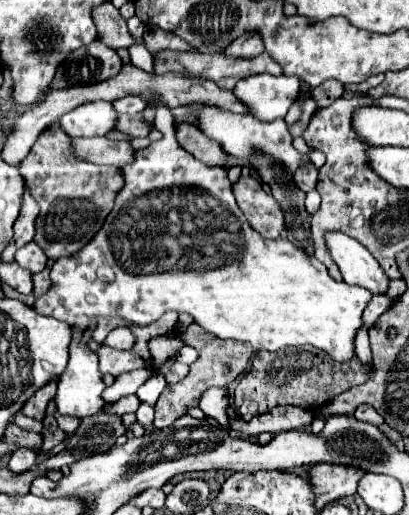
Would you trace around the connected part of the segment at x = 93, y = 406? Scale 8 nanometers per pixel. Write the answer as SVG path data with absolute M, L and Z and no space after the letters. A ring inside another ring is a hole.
M157 104L157 114L155 114L155 122L157 122L157 128L163 132L163 138L157 140L157 142L151 142L147 148L143 150L135 150L133 154L133 162L125 164L121 168L123 172L123 178L125 178L125 184L123 188L117 192L115 196L115 206L113 210L109 212L109 216L105 218L103 222L103 228L93 236L93 240L83 246L79 252L75 252L73 256L67 256L67 258L59 258L55 260L53 268L51 268L51 288L35 298L35 312L43 314L43 316L53 316L57 320L63 320L71 326L73 330L73 342L69 346L69 364L63 372L63 376L59 378L59 390L57 390L57 396L55 396L55 404L57 404L57 412L59 414L65 414L65 416L75 416L75 418L85 418L85 416L91 416L95 412L99 412L103 408L103 390L105 390L105 384L101 380L101 374L99 370L98 357L95 352L89 349L89 340L92 338L93 330L95 330L95 324L99 318L123 318L131 324L137 324L137 326L147 326L147 324L153 324L155 320L159 320L165 312L169 310L175 310L179 314L187 312L193 316L193 320L209 334L215 334L217 338L229 338L229 340L239 340L239 342L251 342L251 346L255 350L279 350L283 346L305 346L305 344L311 344L323 352L327 352L333 360L337 362L343 362L343 360L349 360L353 358L353 340L355 340L355 334L361 326L361 314L367 306L367 302L371 300L371 292L367 288L359 288L359 286L351 286L351 284L339 284L335 282L329 274L327 274L327 268L313 256L307 256L303 250L295 248L289 240L285 238L277 238L277 240L265 240L261 238L249 224L247 220L243 218L243 212L241 208L237 206L235 202L235 196L233 196L233 184L229 182L227 178L227 168L221 168L221 166L207 166L203 164L201 160L193 158L187 150L183 150L177 140L175 140L175 132L173 132L173 116L167 108L163 108L161 104ZM103 268L109 268L113 270L113 280L107 282L103 276L101 276L101 270Z

